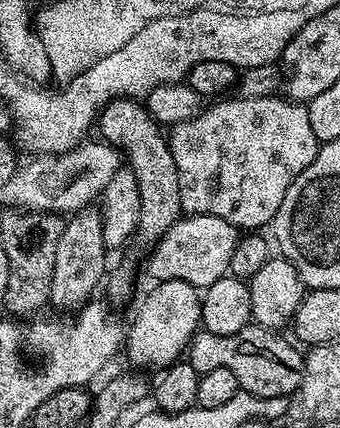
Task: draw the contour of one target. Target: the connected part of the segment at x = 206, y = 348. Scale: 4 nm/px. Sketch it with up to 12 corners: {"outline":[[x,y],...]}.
{"outline":[[254,323],[195,334],[198,373],[233,371],[244,393],[290,397],[304,354]]}

